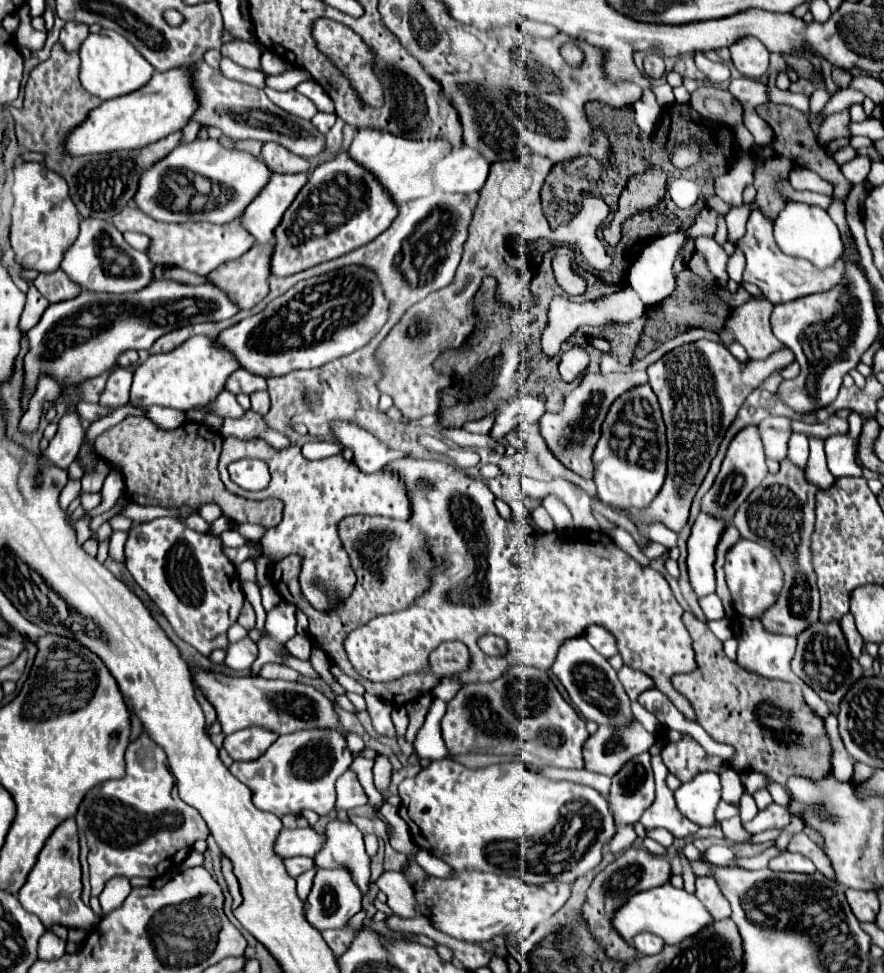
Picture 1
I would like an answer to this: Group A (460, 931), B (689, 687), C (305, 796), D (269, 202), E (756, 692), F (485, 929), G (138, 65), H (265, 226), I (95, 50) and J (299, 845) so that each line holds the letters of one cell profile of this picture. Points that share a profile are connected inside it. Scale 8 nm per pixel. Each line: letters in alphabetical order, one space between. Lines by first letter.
A F
B E
C
D H
G I
J

